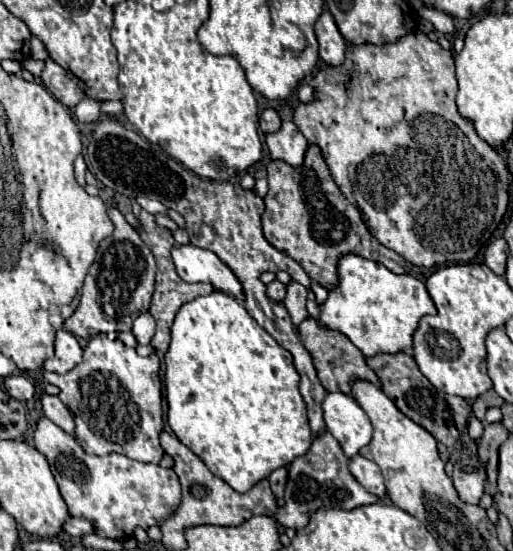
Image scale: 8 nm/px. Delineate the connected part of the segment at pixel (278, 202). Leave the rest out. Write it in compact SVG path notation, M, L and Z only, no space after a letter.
M311 144L305 162L291 166L283 160L271 160L267 164L269 192L265 196L263 234L281 252L297 260L311 280L323 284L327 290L337 286L337 260L343 254L357 254L375 262L383 262L391 272L407 272L405 260L379 244L369 228L363 224L359 208L355 208L335 184L319 146Z

